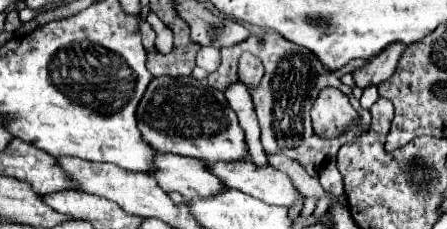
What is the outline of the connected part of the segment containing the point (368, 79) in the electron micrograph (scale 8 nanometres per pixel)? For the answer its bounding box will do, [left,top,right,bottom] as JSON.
[352,43,404,89]

